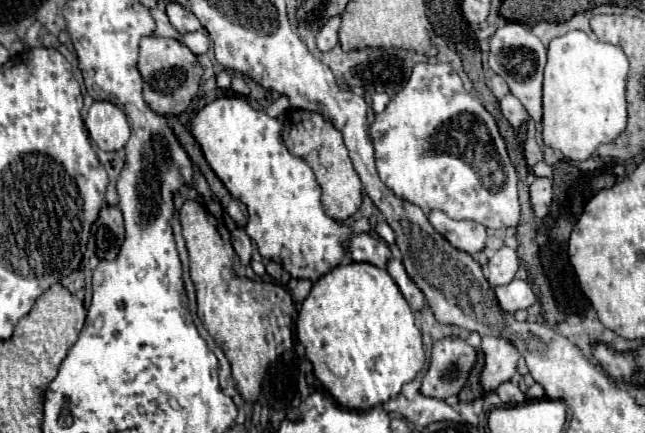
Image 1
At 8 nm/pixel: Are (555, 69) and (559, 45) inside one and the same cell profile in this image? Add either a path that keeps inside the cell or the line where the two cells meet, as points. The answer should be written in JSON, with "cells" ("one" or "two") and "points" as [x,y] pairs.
{"cells":"one","points":[[557,57]]}

